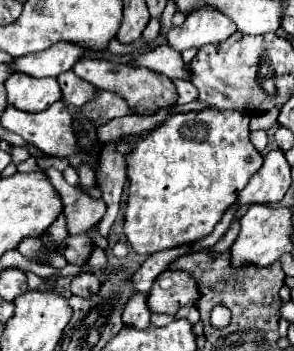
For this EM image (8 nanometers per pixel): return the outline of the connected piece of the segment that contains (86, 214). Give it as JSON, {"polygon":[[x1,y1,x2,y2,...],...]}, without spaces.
{"polygon":[[50,167,44,171,48,179,52,181,54,189,60,193,64,201,64,217,66,217,66,229,70,235,86,233,90,227,94,227,102,215,106,213,106,205,102,199,92,199,84,191,68,185,62,177,62,171]]}

